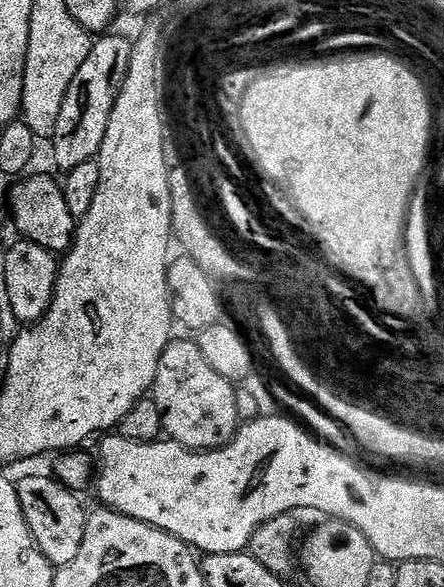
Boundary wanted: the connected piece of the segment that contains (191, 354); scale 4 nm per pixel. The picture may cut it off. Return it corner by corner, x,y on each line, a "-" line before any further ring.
170,339
159,358
151,398
159,406
164,435
190,450
221,448
239,427
235,384
219,374
203,356
196,339

